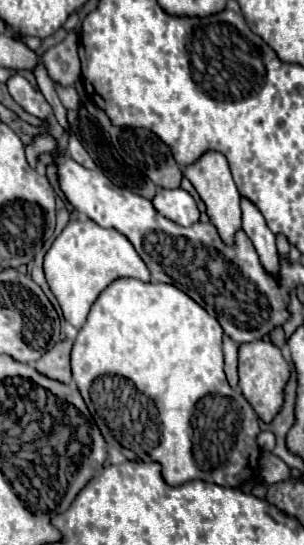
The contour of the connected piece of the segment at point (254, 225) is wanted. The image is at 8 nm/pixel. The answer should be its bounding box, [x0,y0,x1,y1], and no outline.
[241,199,281,281]

